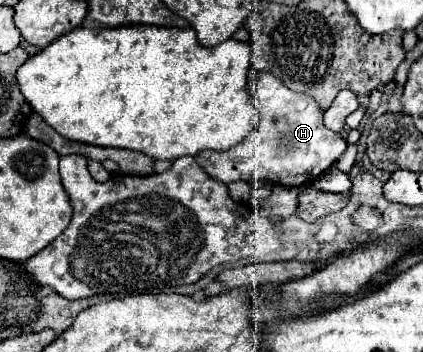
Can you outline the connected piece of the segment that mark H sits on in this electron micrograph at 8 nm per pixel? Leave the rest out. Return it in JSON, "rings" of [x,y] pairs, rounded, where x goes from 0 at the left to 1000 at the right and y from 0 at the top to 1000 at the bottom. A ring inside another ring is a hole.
{"rings":[[[591,199],[586,256],[610,324],[605,364],[539,426],[482,426],[463,443],[473,472],[530,523],[553,511],[638,511],[667,528],[714,528],[771,489],[818,426],[818,398],[766,358],[761,313],[733,273],[676,250],[638,205]]]}

